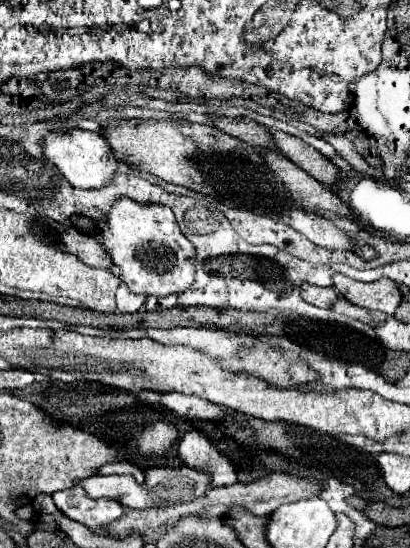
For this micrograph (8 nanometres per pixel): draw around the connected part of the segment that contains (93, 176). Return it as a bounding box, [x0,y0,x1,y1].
[43,129,121,189]

